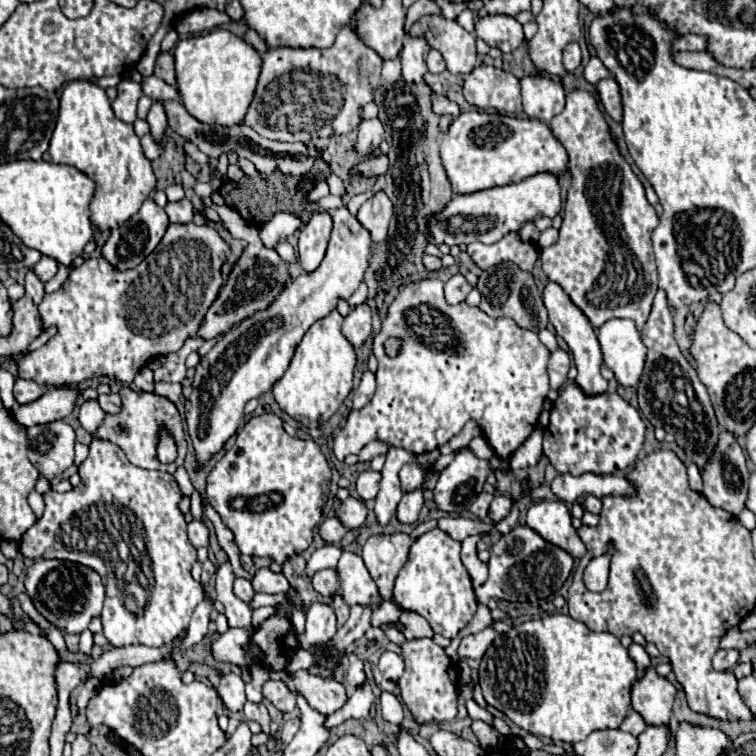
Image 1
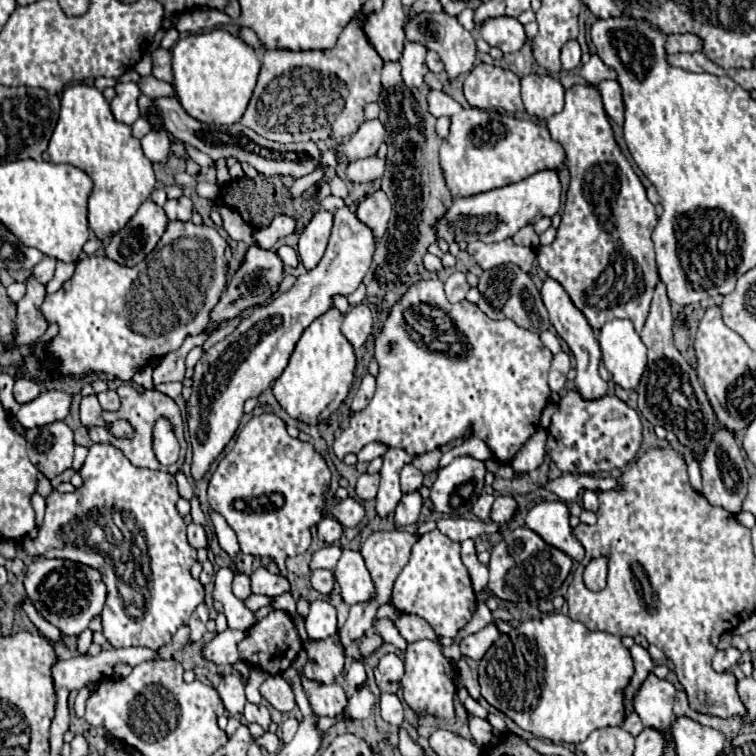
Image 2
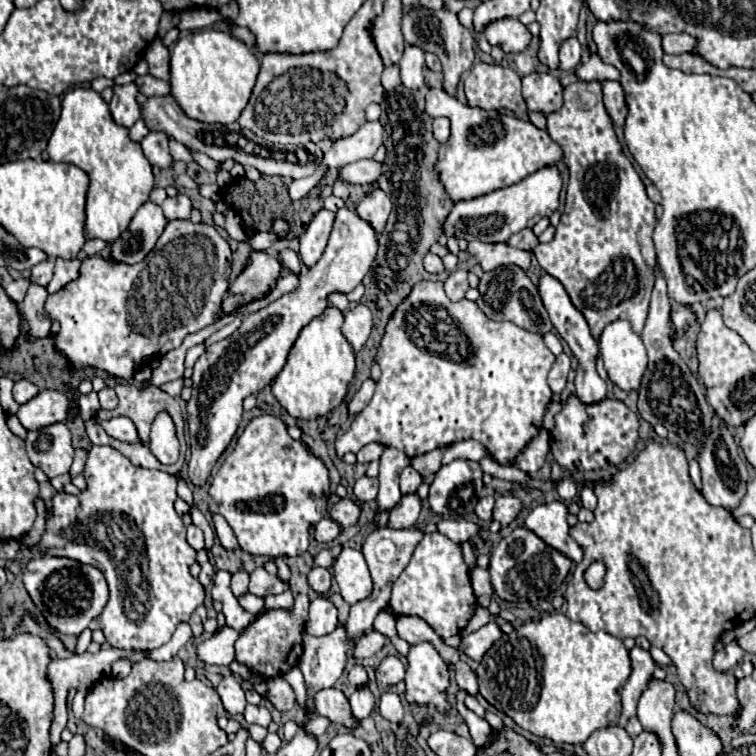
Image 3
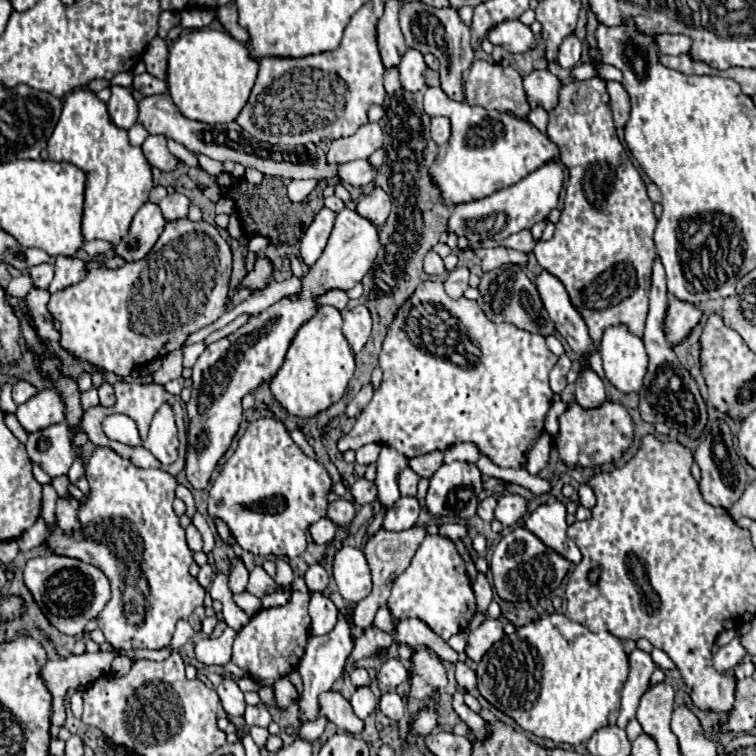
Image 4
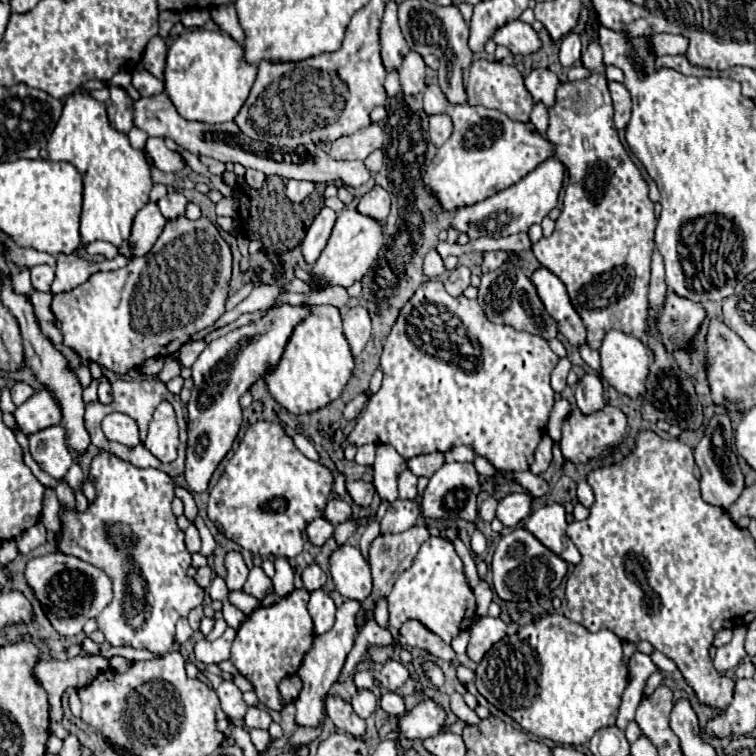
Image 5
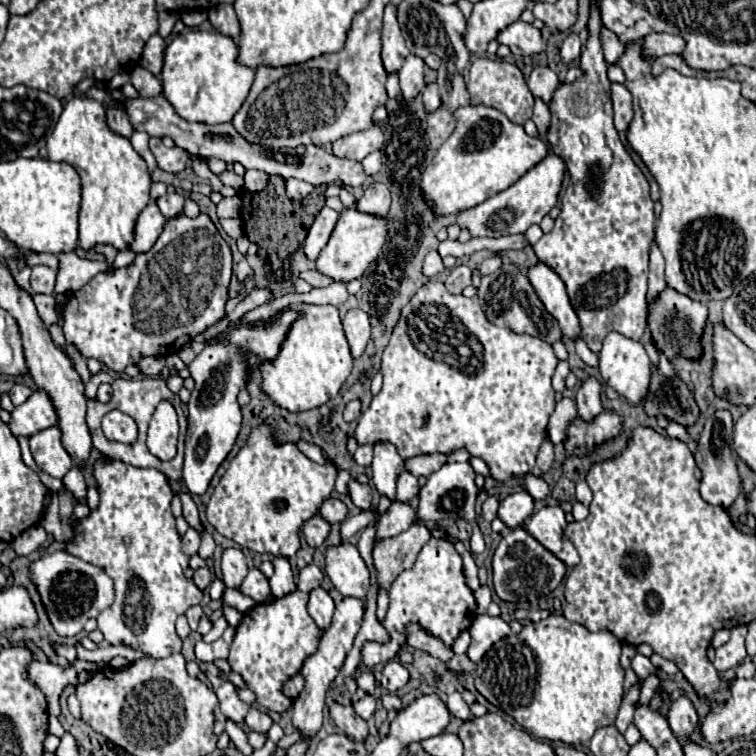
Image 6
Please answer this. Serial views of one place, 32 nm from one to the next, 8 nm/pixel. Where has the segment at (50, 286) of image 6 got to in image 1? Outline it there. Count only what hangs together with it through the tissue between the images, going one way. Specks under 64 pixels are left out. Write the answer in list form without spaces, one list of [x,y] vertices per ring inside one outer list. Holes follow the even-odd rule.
[[[42,256],[42,260],[34,266],[34,274],[36,274],[42,282],[48,282],[48,280],[54,278],[54,274],[56,274],[56,266],[58,266],[58,262],[56,262],[54,258],[50,258],[50,256]]]

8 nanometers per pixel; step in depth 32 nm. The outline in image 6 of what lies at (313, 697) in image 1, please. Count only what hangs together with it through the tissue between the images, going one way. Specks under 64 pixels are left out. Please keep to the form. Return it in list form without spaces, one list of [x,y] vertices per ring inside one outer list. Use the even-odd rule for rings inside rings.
[[[332,704],[332,708],[330,708],[330,714],[332,714],[332,718],[334,718],[334,722],[336,722],[336,726],[348,736],[348,738],[352,738],[352,740],[356,740],[356,742],[364,742],[366,738],[368,738],[368,724],[366,724],[366,720],[362,720],[356,712],[354,712],[354,708],[352,706],[342,706],[342,704]]]

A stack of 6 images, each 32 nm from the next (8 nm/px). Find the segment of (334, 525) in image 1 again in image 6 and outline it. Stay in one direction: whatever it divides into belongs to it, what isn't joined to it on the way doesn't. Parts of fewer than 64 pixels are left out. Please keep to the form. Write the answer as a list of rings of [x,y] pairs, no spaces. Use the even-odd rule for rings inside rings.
[[[314,514],[314,516],[312,516],[310,520],[306,520],[304,526],[302,526],[302,536],[304,536],[304,540],[308,542],[308,546],[312,546],[312,548],[320,546],[320,544],[326,540],[328,532],[330,532],[330,524],[328,524],[322,516],[318,516],[318,514]]]

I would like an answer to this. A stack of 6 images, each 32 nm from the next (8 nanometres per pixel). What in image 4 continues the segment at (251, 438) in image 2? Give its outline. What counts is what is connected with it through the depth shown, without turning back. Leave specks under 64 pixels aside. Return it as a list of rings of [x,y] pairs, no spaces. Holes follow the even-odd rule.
[[[280,420],[250,422],[236,452],[210,488],[208,514],[220,518],[232,538],[258,556],[296,558],[306,550],[308,524],[326,516],[332,480],[326,468],[308,458],[290,438]]]

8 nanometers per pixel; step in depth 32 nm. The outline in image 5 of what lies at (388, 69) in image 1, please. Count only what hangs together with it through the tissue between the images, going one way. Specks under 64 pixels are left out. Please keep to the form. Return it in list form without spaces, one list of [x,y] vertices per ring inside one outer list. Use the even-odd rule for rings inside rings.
[[[388,72],[388,76],[386,76],[386,84],[384,84],[384,88],[386,88],[386,92],[388,92],[388,96],[392,98],[392,96],[396,96],[398,92],[400,92],[400,82],[398,82],[398,72]]]

